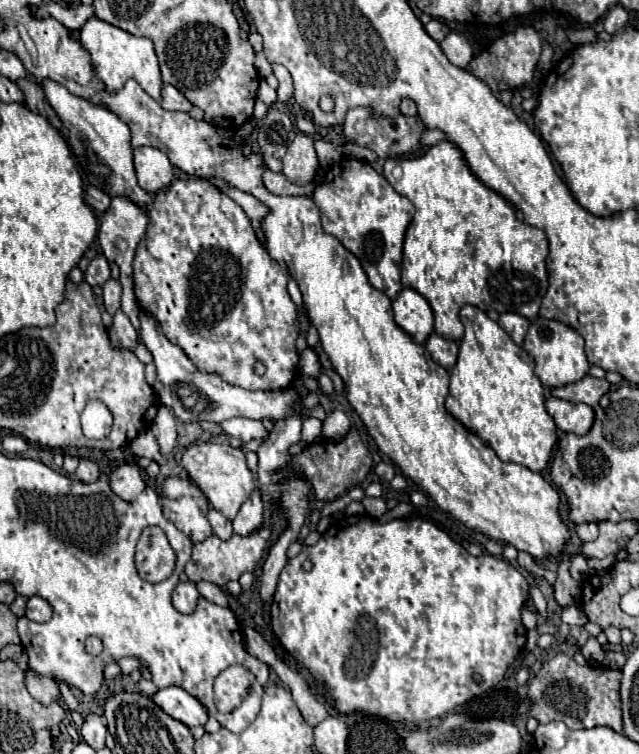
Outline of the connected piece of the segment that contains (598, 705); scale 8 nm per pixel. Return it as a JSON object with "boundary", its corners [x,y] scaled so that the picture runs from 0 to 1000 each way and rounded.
{"boundary":[[[873,866],[861,874],[826,906],[829,951],[842,959],[879,956],[892,967],[926,967],[948,962],[961,969],[973,969],[973,940],[970,940],[970,890],[905,882],[889,866]]]}

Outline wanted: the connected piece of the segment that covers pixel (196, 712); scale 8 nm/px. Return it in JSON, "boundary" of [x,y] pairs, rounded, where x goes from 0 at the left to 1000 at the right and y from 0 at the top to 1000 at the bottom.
{"boundary":[[[285,911],[250,914],[238,927],[254,938],[257,946],[285,956],[294,964],[319,962],[326,954],[322,938],[307,924],[300,924],[294,916],[288,916]]]}

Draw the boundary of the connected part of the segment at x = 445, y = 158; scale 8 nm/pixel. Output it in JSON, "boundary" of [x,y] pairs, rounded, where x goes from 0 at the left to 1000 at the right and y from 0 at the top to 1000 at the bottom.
{"boundary":[[[689,187],[657,208],[620,208],[604,211],[601,235],[607,243],[651,275],[645,298],[632,317],[632,346],[629,346],[629,378],[651,383],[673,402],[679,412],[679,439],[692,447],[720,452],[720,410],[742,405],[754,412],[773,410],[779,415],[801,412],[823,423],[839,423],[845,402],[858,383],[854,341],[858,314],[848,304],[823,298],[808,288],[808,280],[795,264],[773,251],[761,248],[732,221],[726,203],[707,187]]]}

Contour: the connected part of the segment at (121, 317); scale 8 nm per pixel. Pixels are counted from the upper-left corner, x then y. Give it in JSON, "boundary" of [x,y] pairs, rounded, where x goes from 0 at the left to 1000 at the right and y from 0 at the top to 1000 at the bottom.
{"boundary":[[[185,412],[178,418],[178,428],[169,436],[169,444],[172,444],[172,452],[182,463],[213,466],[213,460],[216,460],[216,444],[213,444],[207,428],[200,426],[200,420],[191,412]]]}

